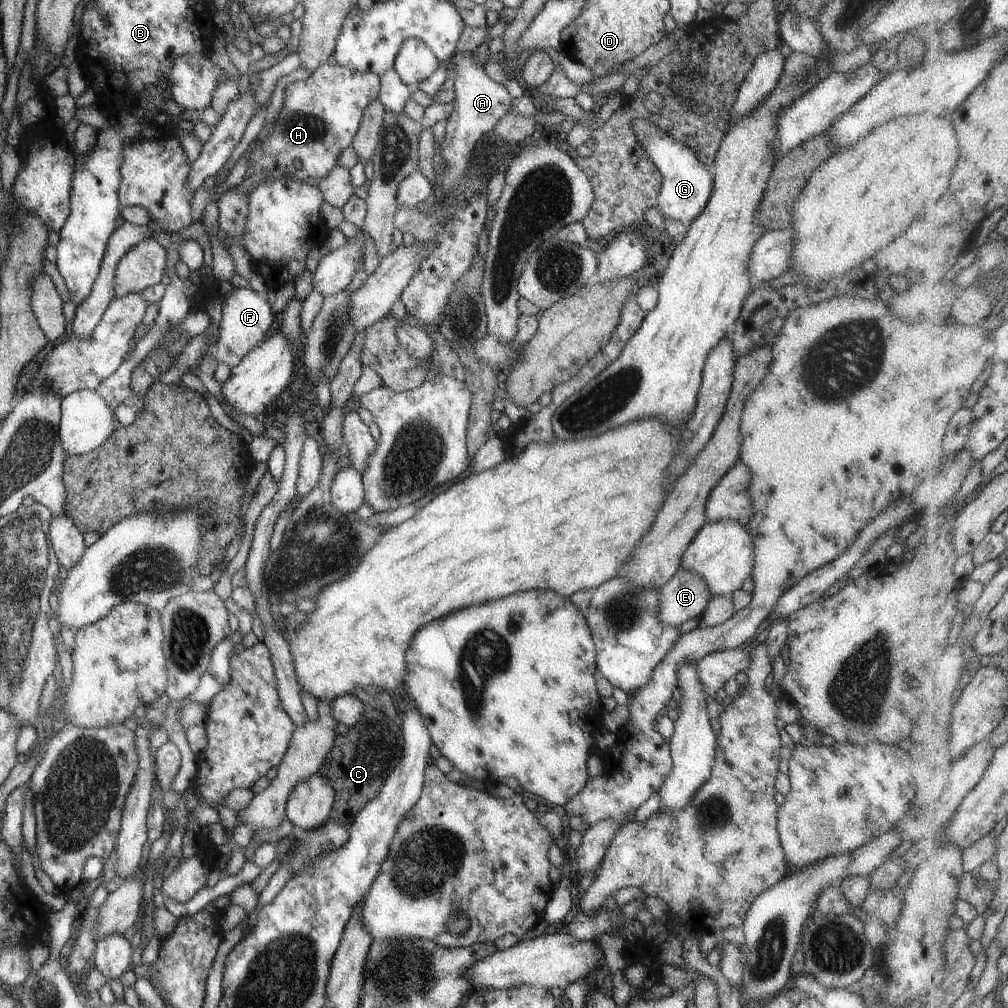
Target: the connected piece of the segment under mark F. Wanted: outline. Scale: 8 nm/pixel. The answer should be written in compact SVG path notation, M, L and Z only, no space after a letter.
M240 287L234 291L228 300L223 300L223 315L220 324L220 334L215 347L215 359L217 364L227 364L234 368L250 349L259 345L270 332L270 326L275 326L277 320L268 301L262 300L256 291L249 287Z

